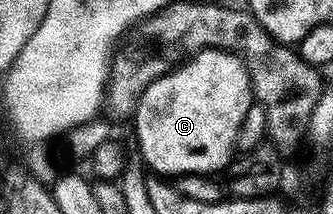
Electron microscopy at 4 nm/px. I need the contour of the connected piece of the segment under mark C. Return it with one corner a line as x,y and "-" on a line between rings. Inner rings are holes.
202,51
199,55
193,55
181,67
175,67
164,77
152,81
148,89
144,89
137,109
132,113
134,131
138,134
137,150
143,164
162,177
225,172
236,155
240,125
244,125
248,109
255,103
250,75
241,58
233,51

